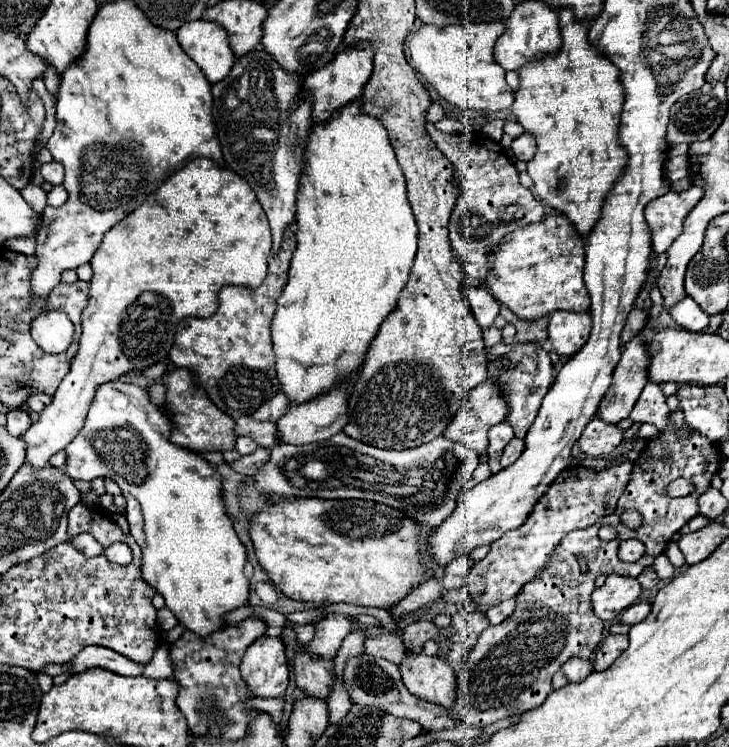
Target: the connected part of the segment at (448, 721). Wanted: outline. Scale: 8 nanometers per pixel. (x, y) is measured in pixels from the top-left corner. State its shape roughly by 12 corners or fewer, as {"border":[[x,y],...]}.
{"border":[[359,655],[345,665],[353,703],[413,719],[455,725],[443,707],[409,693],[397,665]]}

